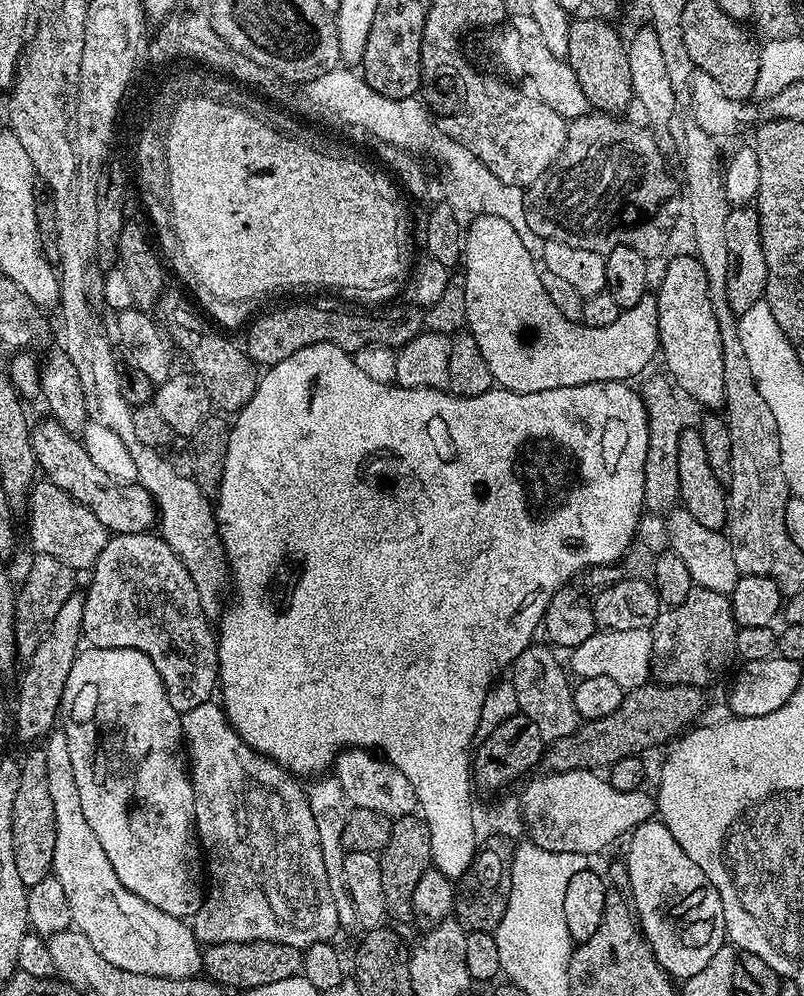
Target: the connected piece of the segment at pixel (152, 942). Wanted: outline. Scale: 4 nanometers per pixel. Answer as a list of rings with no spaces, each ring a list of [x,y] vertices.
[[[63,730],[53,731],[43,750],[56,819],[52,872],[58,882],[62,882],[62,890],[66,890],[75,931],[86,934],[90,946],[120,970],[179,980],[199,977],[204,967],[202,945],[191,927],[181,917],[171,916],[148,902],[142,902],[142,898],[118,882],[118,874],[114,874],[114,866],[110,866],[102,842],[98,842],[94,830],[90,830],[90,822],[86,822],[86,814],[82,814],[82,798],[70,762],[70,742],[66,742]]]

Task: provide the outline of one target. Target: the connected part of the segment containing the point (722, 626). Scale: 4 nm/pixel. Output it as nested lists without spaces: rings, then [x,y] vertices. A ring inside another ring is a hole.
[[[693,586],[684,602],[679,602],[678,605],[672,607],[665,607],[660,613],[660,617],[656,623],[652,625],[650,631],[652,633],[652,676],[661,684],[681,684],[682,686],[694,686],[701,690],[707,689],[707,684],[712,684],[728,667],[731,666],[732,660],[737,659],[736,654],[736,629],[738,625],[734,618],[734,610],[732,609],[732,602],[728,596],[718,594],[718,590],[706,590],[705,588],[697,588]]]

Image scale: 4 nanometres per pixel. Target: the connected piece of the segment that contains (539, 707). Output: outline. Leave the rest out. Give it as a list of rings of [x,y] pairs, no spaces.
[[[533,642],[526,650],[522,650],[522,654],[518,654],[518,658],[512,663],[510,675],[512,692],[516,695],[517,706],[520,707],[517,709],[526,718],[530,718],[534,726],[538,726],[545,742],[551,742],[566,738],[566,734],[574,734],[574,730],[580,728],[582,721],[572,701],[573,681],[565,665],[564,668],[560,665],[559,658],[555,656],[557,653],[547,643],[544,644]]]

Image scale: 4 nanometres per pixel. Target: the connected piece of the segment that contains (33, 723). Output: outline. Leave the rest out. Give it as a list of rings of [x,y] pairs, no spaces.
[[[77,590],[72,592],[70,598],[66,598],[64,605],[58,609],[54,626],[50,626],[50,634],[46,634],[42,646],[38,646],[36,653],[26,662],[25,668],[28,669],[20,680],[16,704],[14,700],[14,736],[16,734],[22,743],[28,744],[24,746],[32,746],[43,741],[57,727],[66,678],[70,674],[70,666],[74,666],[77,652],[82,648],[83,613],[84,592]]]

